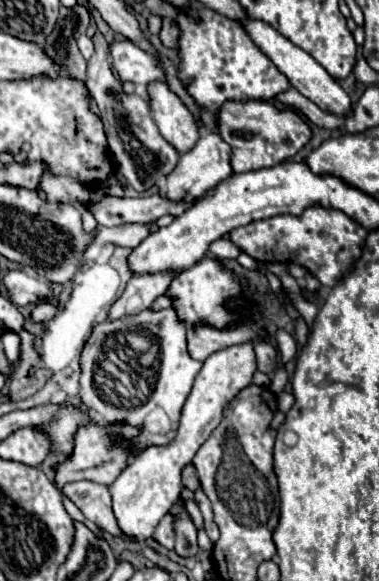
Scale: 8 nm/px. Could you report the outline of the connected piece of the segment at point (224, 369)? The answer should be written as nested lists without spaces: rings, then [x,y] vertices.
[[[255,326],[255,332],[255,340],[213,352],[203,362],[203,368],[195,378],[191,396],[183,406],[181,424],[175,440],[167,446],[151,446],[143,454],[135,456],[131,464],[119,474],[119,478],[109,486],[109,492],[113,496],[113,514],[117,518],[119,530],[129,540],[143,542],[153,534],[159,520],[171,510],[171,506],[179,498],[183,464],[189,464],[193,460],[203,440],[207,440],[207,436],[217,428],[223,414],[223,404],[227,404],[227,400],[233,400],[239,390],[251,384],[253,374],[257,372],[255,346],[267,340],[267,330],[263,326]]]

